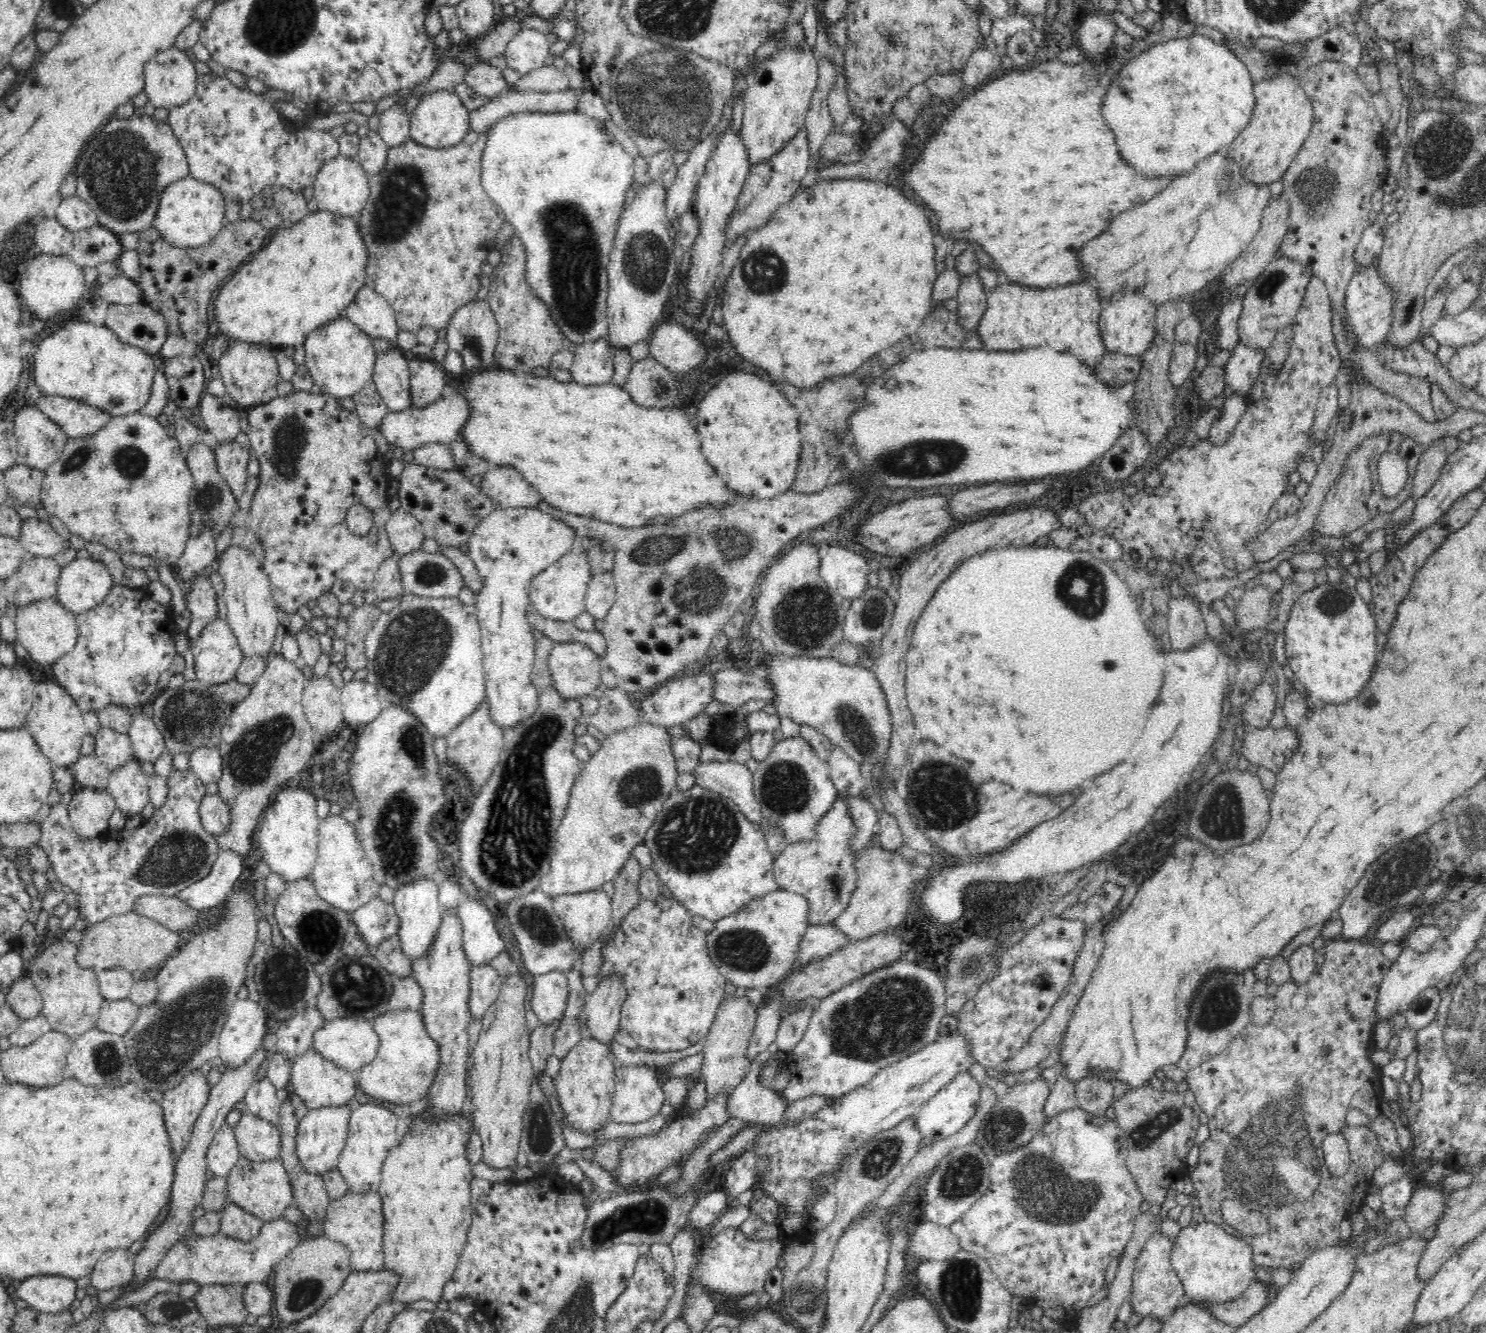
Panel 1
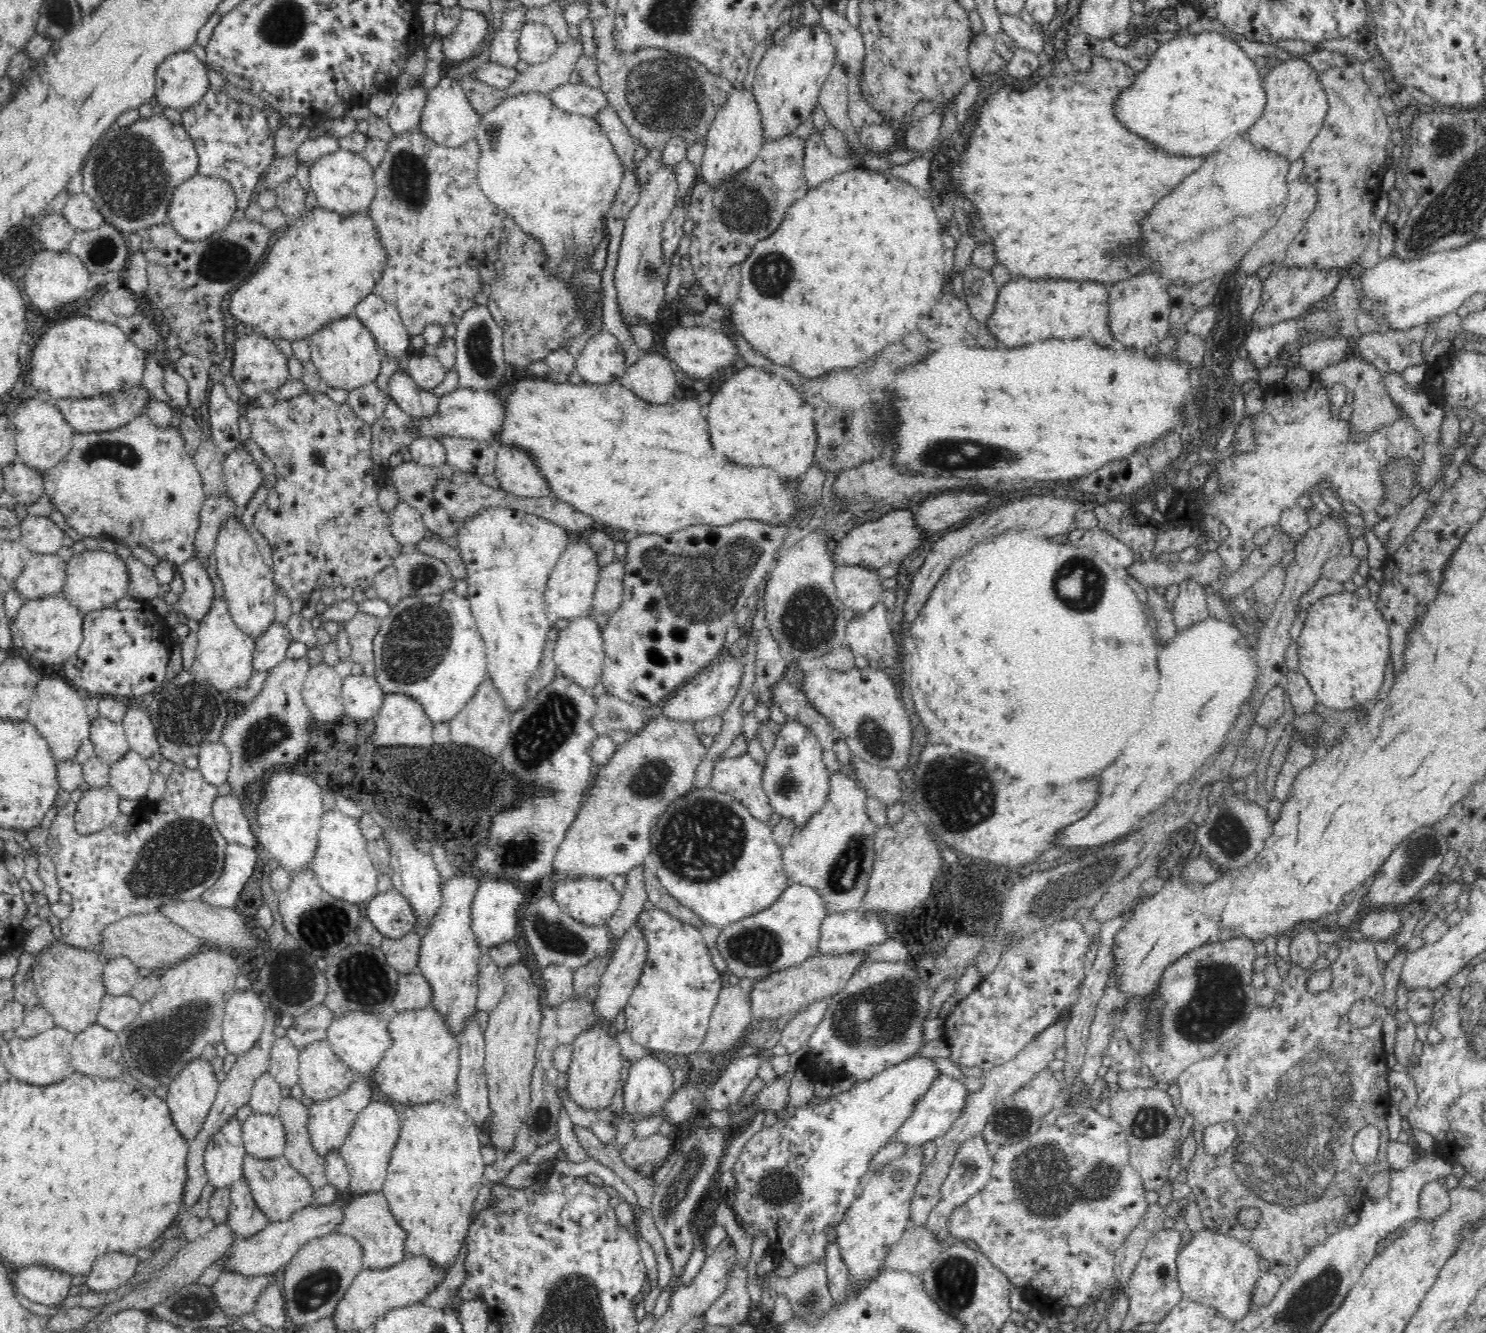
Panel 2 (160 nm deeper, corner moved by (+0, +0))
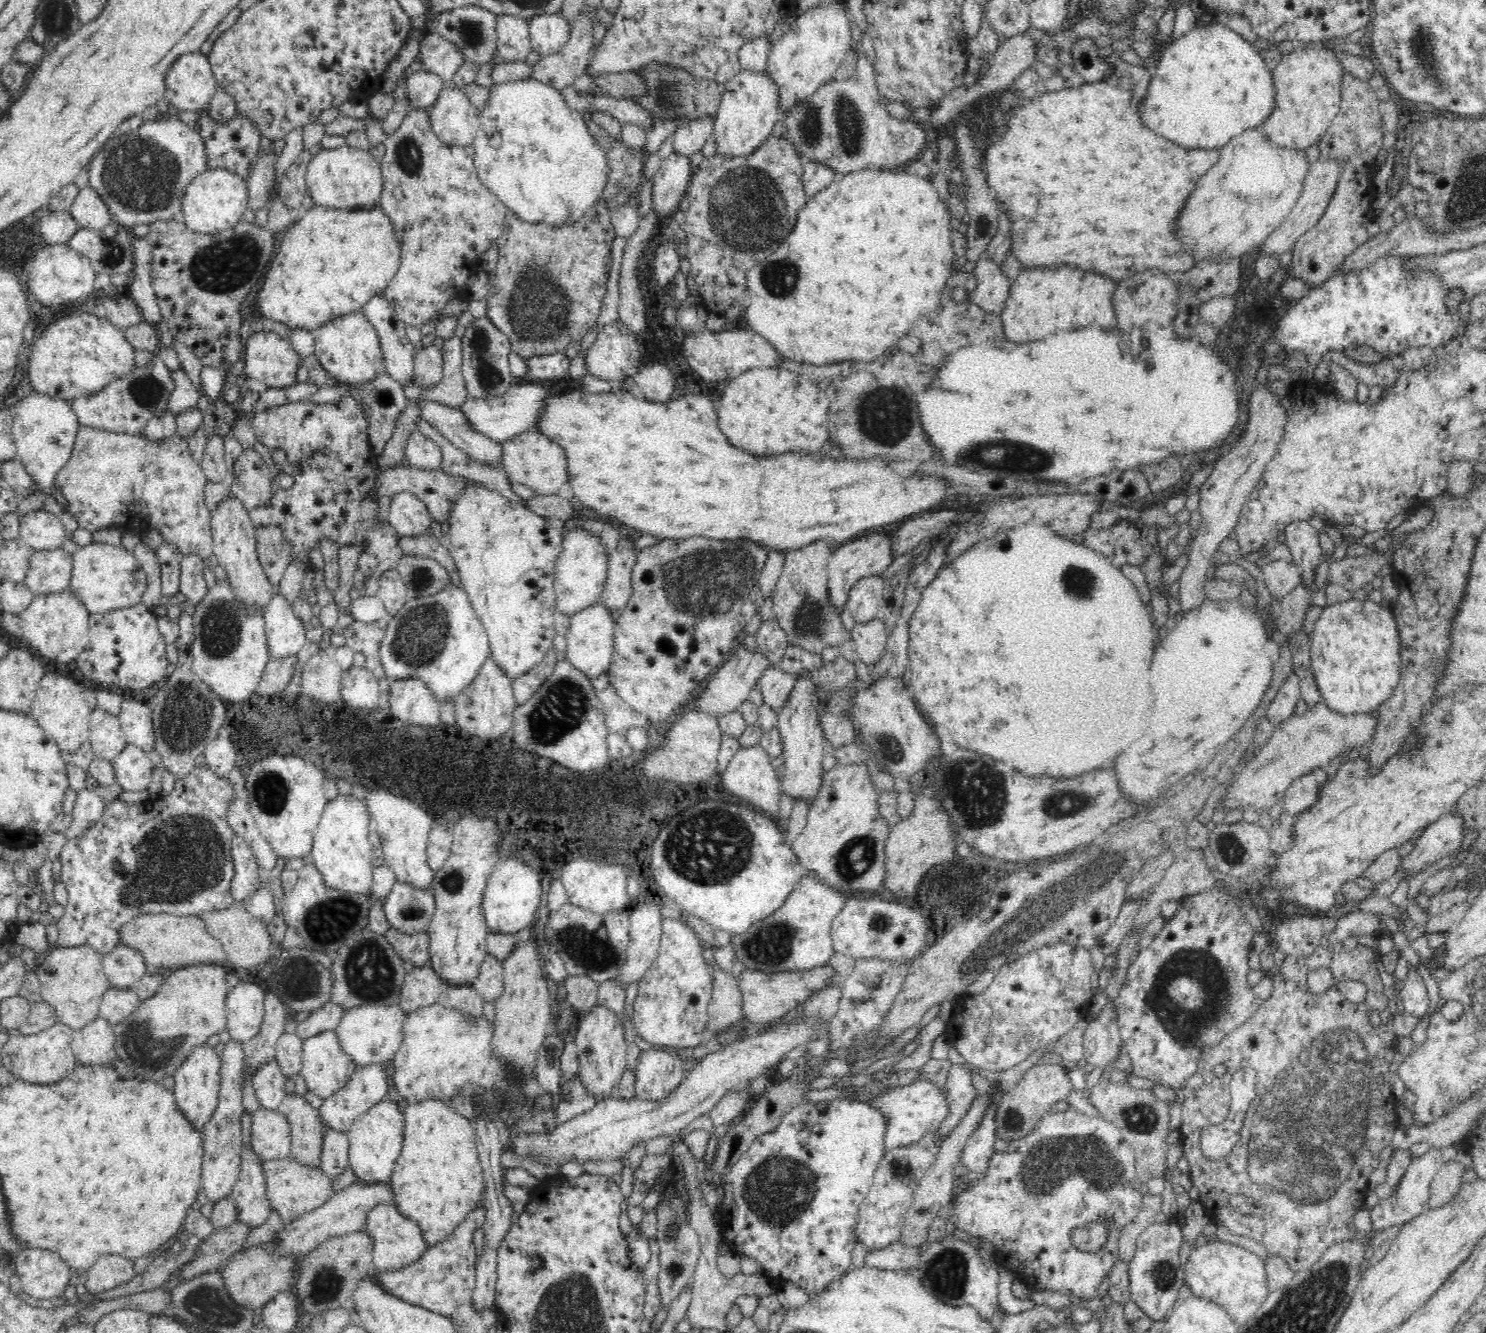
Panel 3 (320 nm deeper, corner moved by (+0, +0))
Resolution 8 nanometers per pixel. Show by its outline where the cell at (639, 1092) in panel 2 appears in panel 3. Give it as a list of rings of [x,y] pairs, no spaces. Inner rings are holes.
[[[644,1046],[635,1070],[635,1096],[660,1100],[668,1096],[686,1074],[678,1051]]]

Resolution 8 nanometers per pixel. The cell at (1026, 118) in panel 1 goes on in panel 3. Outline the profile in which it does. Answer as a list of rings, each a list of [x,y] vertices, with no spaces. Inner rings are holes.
[[[1113,59],[1116,69],[1110,79],[1101,79],[1092,83],[1084,83],[1078,87],[1069,87],[1058,91],[1044,92],[1040,97],[1034,98],[1032,102],[1027,102],[1022,108],[1016,108],[1012,120],[1010,120],[1010,128],[1004,136],[1000,136],[1000,140],[996,140],[994,144],[990,144],[986,148],[986,168],[988,168],[988,184],[994,188],[996,198],[1008,208],[1008,212],[1012,214],[1012,254],[1018,256],[1018,260],[1022,266],[1054,266],[1054,264],[1072,264],[1076,268],[1082,270],[1092,270],[1092,272],[1100,272],[1106,274],[1114,280],[1118,278],[1128,278],[1128,274],[1132,270],[1144,270],[1144,268],[1162,268],[1162,270],[1172,270],[1172,272],[1180,272],[1182,270],[1182,256],[1188,258],[1188,268],[1194,266],[1194,260],[1190,254],[1186,254],[1186,250],[1182,248],[1182,242],[1176,234],[1176,218],[1178,212],[1182,210],[1186,198],[1190,196],[1190,192],[1196,188],[1196,184],[1182,184],[1182,176],[1184,182],[1196,182],[1198,178],[1206,174],[1208,170],[1218,161],[1219,151],[1214,148],[1211,150],[1203,149],[1185,149],[1162,136],[1156,136],[1152,130],[1148,130],[1146,126],[1142,126],[1140,120],[1140,110],[1138,104],[1142,104],[1152,74],[1149,69],[1126,63],[1126,61]]]

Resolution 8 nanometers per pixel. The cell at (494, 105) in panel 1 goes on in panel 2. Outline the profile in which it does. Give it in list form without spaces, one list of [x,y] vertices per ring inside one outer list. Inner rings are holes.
[[[566,83],[555,88],[549,95],[556,107],[588,116],[592,119],[608,106],[606,95],[597,87],[581,83]]]

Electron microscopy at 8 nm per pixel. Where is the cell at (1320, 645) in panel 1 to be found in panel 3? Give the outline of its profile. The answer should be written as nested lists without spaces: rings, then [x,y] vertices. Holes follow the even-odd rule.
[[[1350,599],[1323,607],[1310,635],[1310,660],[1322,700],[1342,714],[1362,714],[1386,702],[1400,680],[1400,633],[1391,608]]]

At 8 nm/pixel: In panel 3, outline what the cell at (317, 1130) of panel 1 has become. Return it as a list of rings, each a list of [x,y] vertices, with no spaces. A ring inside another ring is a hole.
[[[368,1063],[358,1066],[344,1087],[323,1100],[318,1109],[322,1126],[346,1133],[351,1124],[368,1108],[372,1108],[380,1101],[387,1100],[388,1088],[390,1088],[388,1070],[389,1067],[385,1063]]]

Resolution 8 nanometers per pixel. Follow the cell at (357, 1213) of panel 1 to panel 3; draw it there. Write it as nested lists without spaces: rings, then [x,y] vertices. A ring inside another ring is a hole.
[[[378,1204],[378,1207],[372,1208],[367,1214],[366,1227],[363,1231],[373,1239],[373,1266],[378,1272],[404,1269],[418,1261],[429,1247],[424,1241],[419,1225],[403,1216],[393,1204]]]

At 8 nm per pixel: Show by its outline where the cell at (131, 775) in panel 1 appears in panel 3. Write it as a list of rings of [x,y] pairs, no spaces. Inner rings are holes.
[[[127,744],[121,754],[111,761],[116,776],[116,787],[121,791],[144,791],[152,782],[154,765],[148,752]]]

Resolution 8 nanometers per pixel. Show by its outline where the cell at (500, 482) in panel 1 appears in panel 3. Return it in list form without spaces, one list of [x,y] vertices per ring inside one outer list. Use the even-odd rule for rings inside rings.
[[[536,430],[524,431],[502,443],[500,466],[510,481],[526,484],[538,495],[556,495],[568,482],[564,447]]]

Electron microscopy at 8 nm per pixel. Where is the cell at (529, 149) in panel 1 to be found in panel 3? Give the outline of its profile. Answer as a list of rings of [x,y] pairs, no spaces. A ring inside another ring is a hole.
[[[536,79],[493,83],[484,107],[479,110],[479,128],[473,139],[474,164],[482,184],[528,223],[573,224],[584,217],[584,208],[592,208],[601,197],[608,180],[605,150],[589,133],[587,121],[574,107],[566,104],[561,91]]]

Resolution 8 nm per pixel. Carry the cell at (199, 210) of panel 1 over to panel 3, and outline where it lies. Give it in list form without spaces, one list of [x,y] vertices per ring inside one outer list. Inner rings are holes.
[[[224,168],[206,169],[192,179],[182,196],[184,224],[198,234],[214,235],[232,229],[248,208],[248,184],[244,177]]]

